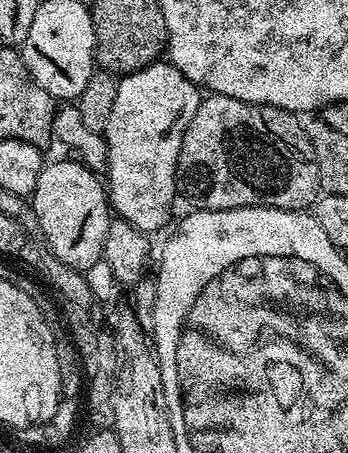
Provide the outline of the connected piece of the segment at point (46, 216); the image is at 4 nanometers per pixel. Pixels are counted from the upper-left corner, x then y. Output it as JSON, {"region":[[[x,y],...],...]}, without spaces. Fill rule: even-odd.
{"region":[[[49,162],[38,177],[30,202],[38,217],[40,235],[48,242],[47,250],[58,261],[84,273],[87,267],[103,260],[110,204],[105,184],[97,172],[81,162]]]}

